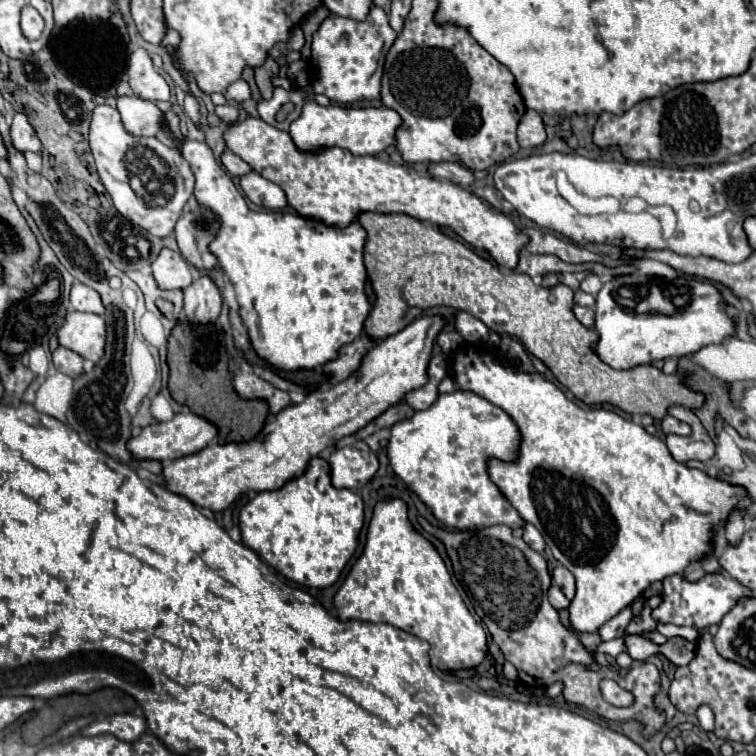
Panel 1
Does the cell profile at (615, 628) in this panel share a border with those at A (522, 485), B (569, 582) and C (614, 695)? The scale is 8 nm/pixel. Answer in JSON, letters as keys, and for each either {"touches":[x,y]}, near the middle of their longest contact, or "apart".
{"A":{"touches":[612,616]},"B":"apart","C":"apart"}

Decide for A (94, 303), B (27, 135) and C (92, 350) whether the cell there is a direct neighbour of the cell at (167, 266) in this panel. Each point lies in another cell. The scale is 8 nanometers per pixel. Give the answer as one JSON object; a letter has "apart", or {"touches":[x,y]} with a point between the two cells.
{"A":"apart","B":"apart","C":"apart"}

